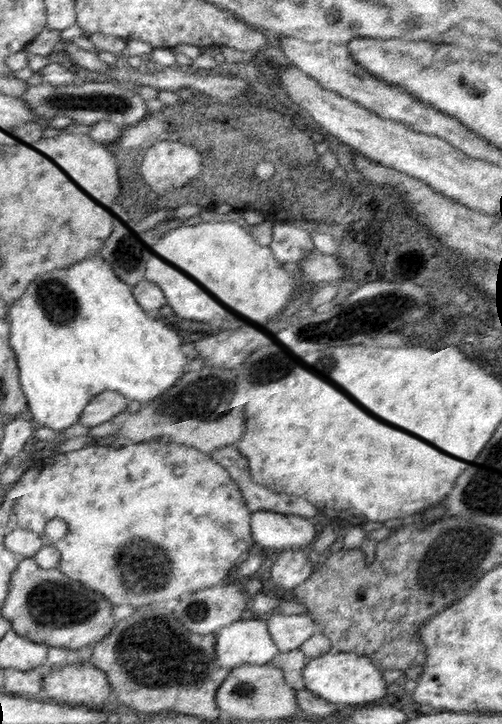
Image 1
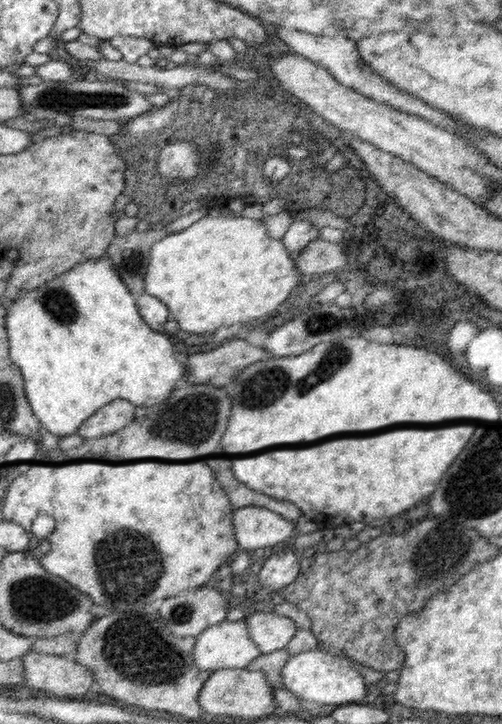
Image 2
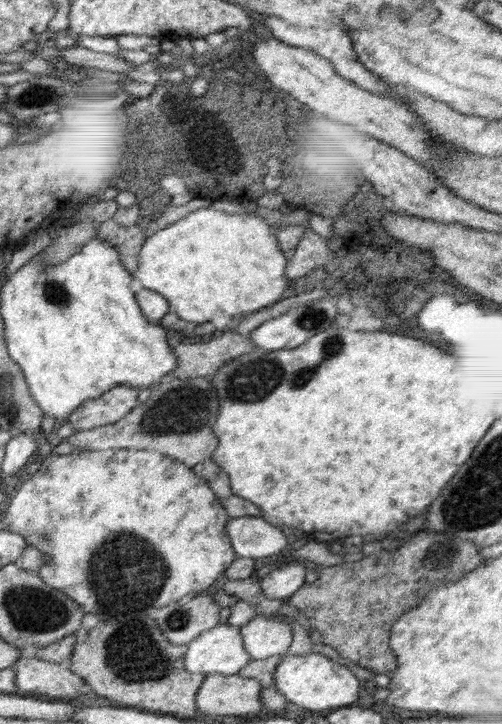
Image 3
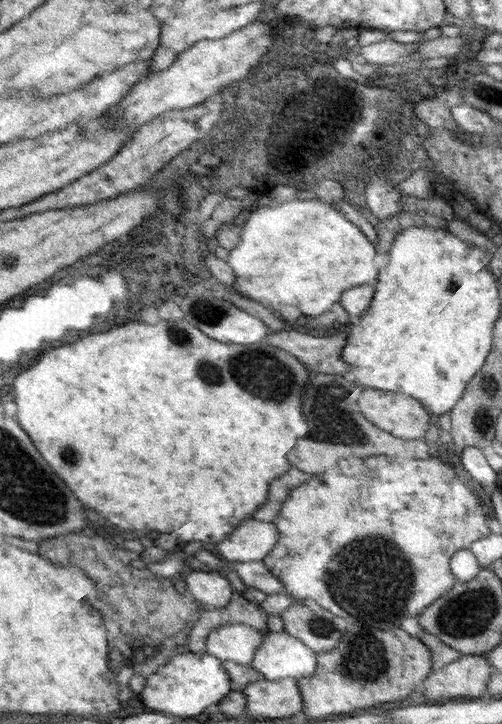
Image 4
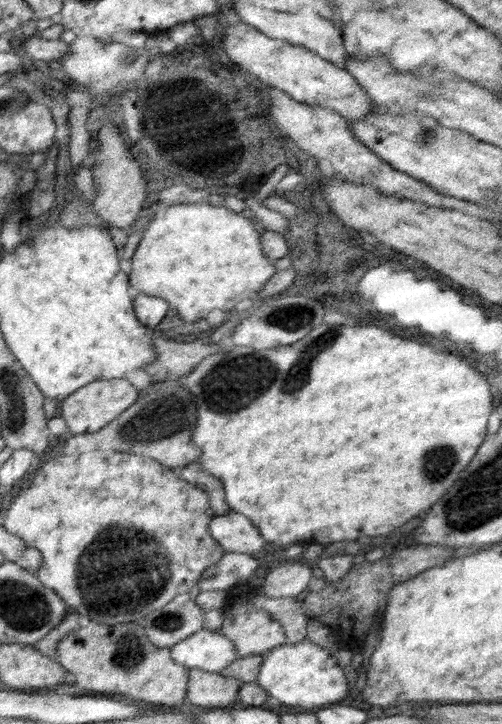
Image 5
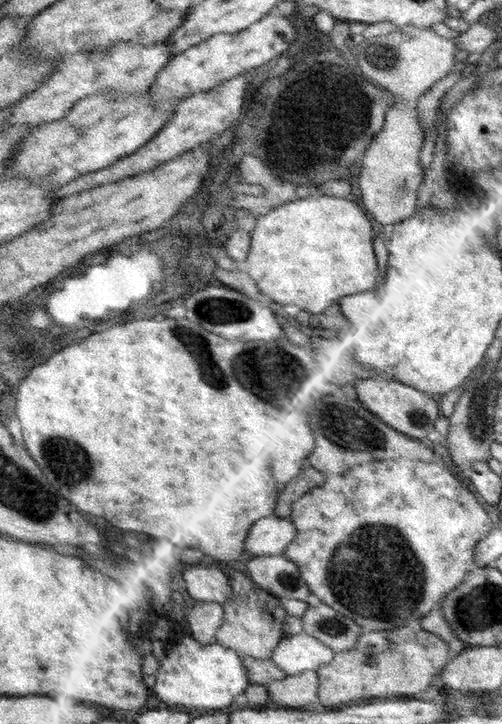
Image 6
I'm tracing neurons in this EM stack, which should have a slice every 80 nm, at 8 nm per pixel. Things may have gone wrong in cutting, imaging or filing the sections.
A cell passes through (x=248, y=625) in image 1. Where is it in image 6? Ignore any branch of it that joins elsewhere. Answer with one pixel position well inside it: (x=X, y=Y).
(x=297, y=654)

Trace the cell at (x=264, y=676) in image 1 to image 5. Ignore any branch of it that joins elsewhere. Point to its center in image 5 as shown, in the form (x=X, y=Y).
(x=208, y=690)

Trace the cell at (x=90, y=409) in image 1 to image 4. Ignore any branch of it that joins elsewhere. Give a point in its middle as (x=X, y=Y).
(x=392, y=412)

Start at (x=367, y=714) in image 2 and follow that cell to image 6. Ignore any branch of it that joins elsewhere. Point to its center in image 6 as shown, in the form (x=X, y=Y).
(x=159, y=722)

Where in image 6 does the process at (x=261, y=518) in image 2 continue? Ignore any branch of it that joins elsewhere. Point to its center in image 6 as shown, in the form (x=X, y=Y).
(x=270, y=536)

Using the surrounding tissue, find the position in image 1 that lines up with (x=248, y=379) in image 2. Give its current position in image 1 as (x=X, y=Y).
(x=245, y=364)

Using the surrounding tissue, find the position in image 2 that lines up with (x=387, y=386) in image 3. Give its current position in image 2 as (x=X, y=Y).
(x=388, y=399)

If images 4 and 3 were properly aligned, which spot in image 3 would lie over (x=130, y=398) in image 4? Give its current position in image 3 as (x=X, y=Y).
(x=378, y=404)

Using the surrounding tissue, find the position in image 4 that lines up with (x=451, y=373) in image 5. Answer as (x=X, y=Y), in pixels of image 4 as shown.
(x=57, y=367)

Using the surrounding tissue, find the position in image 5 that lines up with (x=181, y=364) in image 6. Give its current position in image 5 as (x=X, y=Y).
(x=324, y=369)

